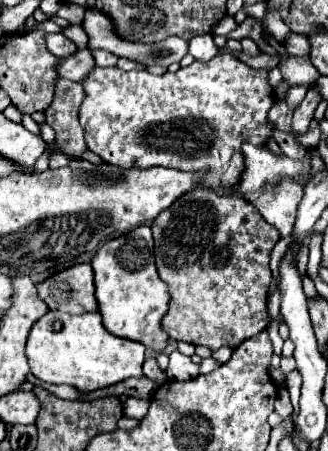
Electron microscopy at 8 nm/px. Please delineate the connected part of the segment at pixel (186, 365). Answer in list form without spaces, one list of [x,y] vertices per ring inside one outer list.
[[[174,351],[170,355],[170,365],[166,369],[168,379],[192,379],[199,375],[199,364],[192,363],[190,357],[180,355],[178,351]]]

